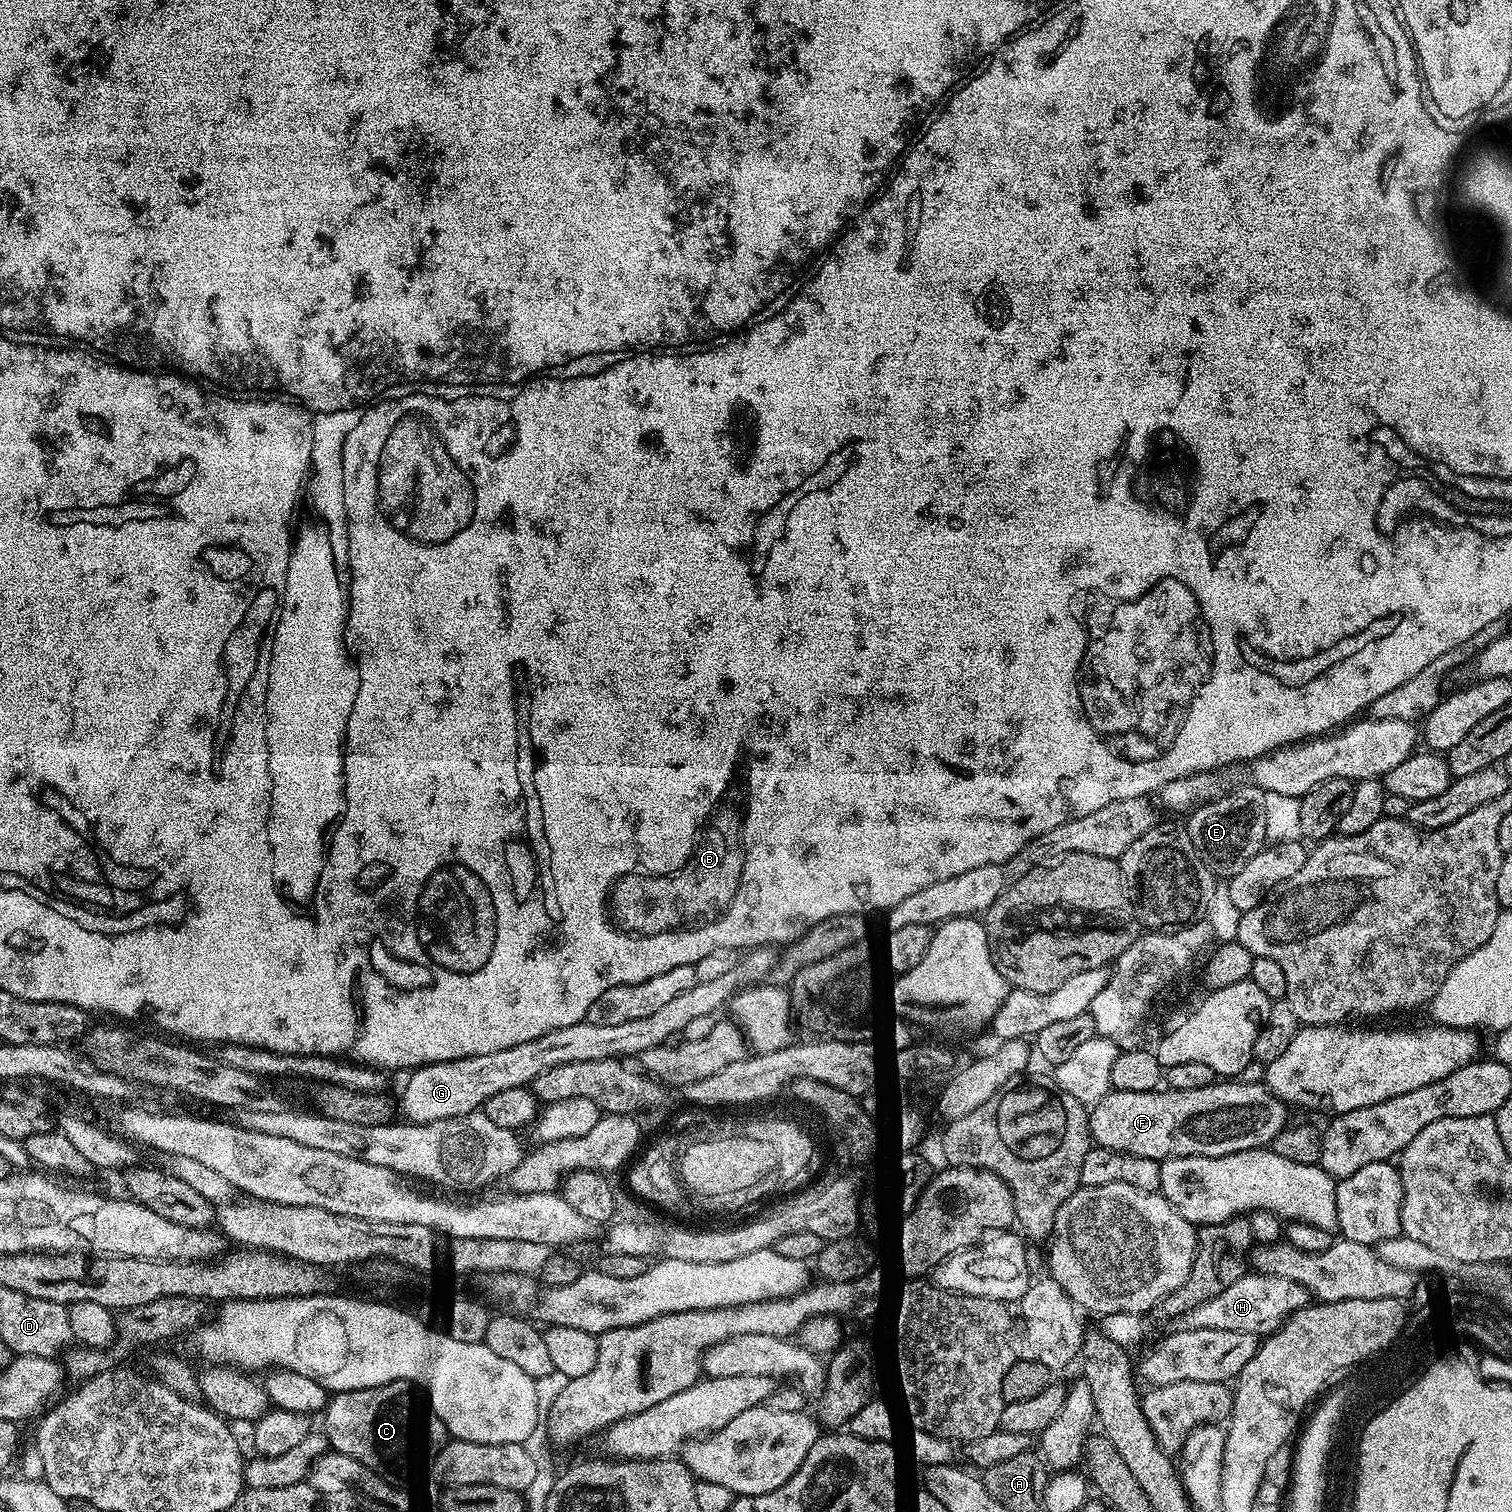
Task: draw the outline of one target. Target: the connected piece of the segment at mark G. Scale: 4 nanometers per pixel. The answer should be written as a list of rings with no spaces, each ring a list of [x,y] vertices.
[[[713,978],[711,982],[702,982],[701,984],[695,984],[690,986],[690,990],[685,990],[682,994],[677,994],[677,996],[671,1002],[665,1002],[665,1004],[660,1007],[659,1010],[654,1010],[654,1014],[649,1014],[646,1018],[638,1018],[635,1022],[622,1022],[619,1026],[598,1026],[597,1024],[592,1024],[587,1018],[580,1020],[574,1026],[562,1026],[558,1030],[554,1030],[550,1034],[542,1034],[538,1038],[534,1038],[530,1042],[522,1042],[522,1046],[510,1046],[507,1050],[494,1050],[494,1054],[478,1054],[477,1056],[471,1056],[470,1058],[462,1058],[461,1060],[447,1060],[441,1064],[425,1064],[420,1068],[413,1069],[409,1073],[409,1080],[404,1088],[402,1094],[402,1106],[400,1102],[400,1112],[403,1112],[403,1119],[407,1123],[411,1124],[426,1124],[432,1122],[438,1122],[439,1119],[450,1119],[458,1118],[462,1115],[470,1115],[472,1112],[483,1109],[484,1103],[488,1098],[494,1094],[498,1094],[499,1091],[512,1090],[515,1087],[527,1088],[533,1081],[538,1078],[540,1074],[546,1073],[548,1070],[552,1070],[556,1066],[563,1066],[570,1062],[590,1062],[591,1059],[614,1059],[614,1058],[628,1058],[626,1056],[632,1056],[632,1058],[638,1058],[641,1053],[646,1050],[654,1050],[654,1046],[662,1046],[663,1044],[669,1043],[673,1038],[679,1037],[680,1031],[683,1028],[688,1028],[692,1024],[692,1020],[700,1020],[703,1016],[708,1016],[711,1012],[721,1011],[725,1007],[724,1003],[720,1000],[720,986],[722,986],[722,980],[718,978]]]

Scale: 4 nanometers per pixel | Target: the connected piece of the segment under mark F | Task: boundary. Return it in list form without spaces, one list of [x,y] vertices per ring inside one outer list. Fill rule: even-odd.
[[[1213,1082],[1201,1089],[1186,1090],[1180,1092],[1178,1089],[1169,1087],[1167,1090],[1157,1090],[1154,1092],[1117,1092],[1115,1090],[1107,1092],[1105,1096],[1096,1104],[1091,1105],[1088,1112],[1088,1131],[1091,1139],[1095,1141],[1099,1147],[1109,1148],[1115,1152],[1125,1152],[1126,1154],[1134,1154],[1138,1158],[1150,1158],[1151,1160],[1164,1161],[1174,1156],[1224,1156],[1232,1155],[1242,1150],[1250,1150],[1251,1148],[1263,1148],[1271,1145],[1272,1139],[1289,1123],[1288,1112],[1289,1105],[1283,1100],[1279,1100],[1273,1092],[1268,1091],[1263,1083],[1257,1084],[1236,1084],[1240,1082]]]

